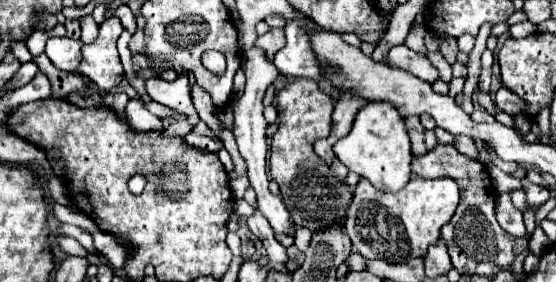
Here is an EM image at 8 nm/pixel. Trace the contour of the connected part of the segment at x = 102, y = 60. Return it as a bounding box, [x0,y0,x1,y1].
[78,16,124,92]

